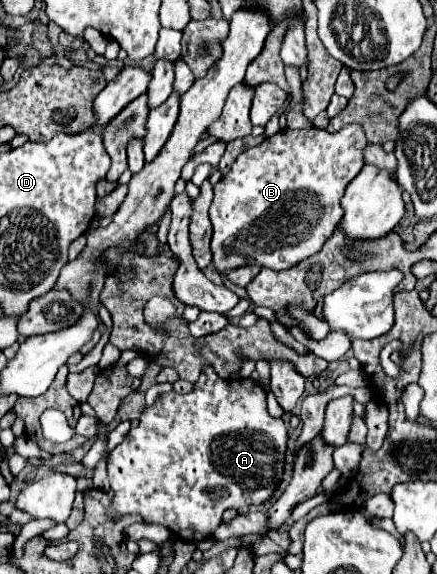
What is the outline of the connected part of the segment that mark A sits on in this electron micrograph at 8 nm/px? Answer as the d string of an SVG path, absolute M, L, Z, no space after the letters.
M202 366L202 374L194 384L194 390L188 394L176 394L176 392L166 392L162 394L152 408L146 408L140 416L140 424L128 432L122 444L118 444L110 456L108 456L108 478L110 486L114 490L114 506L108 510L108 516L120 516L120 514L140 514L144 522L148 524L162 524L172 530L172 534L180 540L186 542L200 542L200 540L210 540L214 536L214 530L220 526L222 514L228 508L244 508L244 506L260 506L266 500L270 500L284 478L284 460L286 460L286 446L288 446L288 428L282 418L272 418L266 410L266 392L264 388L250 380L250 378L240 378L240 380L224 380L218 378L216 370L212 366Z

